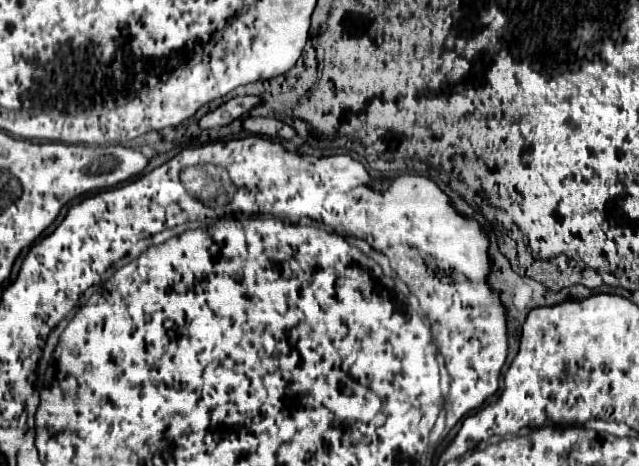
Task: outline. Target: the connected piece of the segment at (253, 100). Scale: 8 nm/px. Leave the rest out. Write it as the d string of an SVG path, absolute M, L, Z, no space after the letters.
M248 95L248 97L234 97L230 101L226 101L224 105L220 105L216 111L210 111L206 113L202 119L200 119L200 127L202 129L212 129L212 127L224 127L224 125L230 125L234 119L238 119L240 115L248 113L252 107L256 105L262 105L262 99L260 97L254 97L254 95Z

